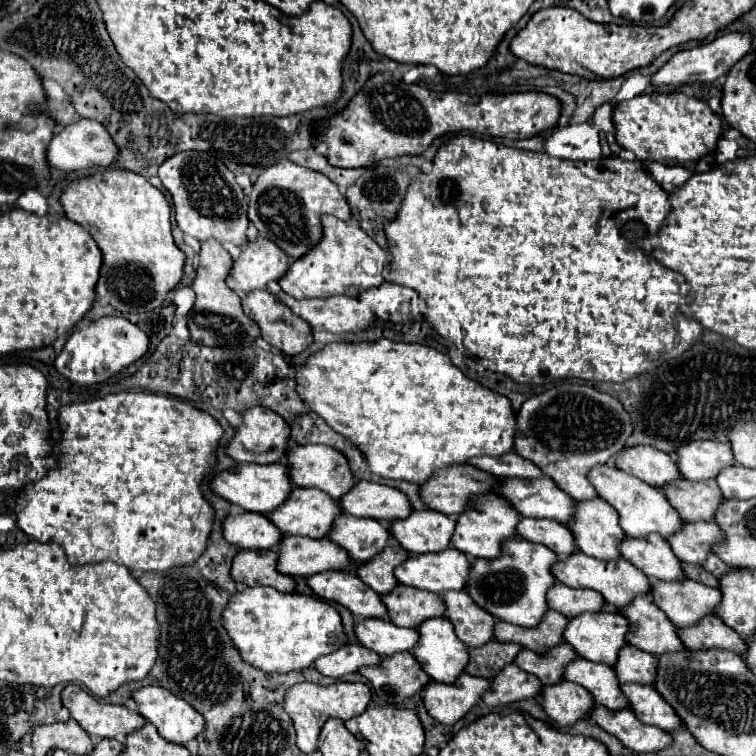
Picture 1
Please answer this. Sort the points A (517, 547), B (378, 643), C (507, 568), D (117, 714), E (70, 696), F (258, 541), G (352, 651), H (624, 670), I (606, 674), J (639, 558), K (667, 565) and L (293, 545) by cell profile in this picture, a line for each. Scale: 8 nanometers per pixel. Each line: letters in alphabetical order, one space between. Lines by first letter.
A C
B
D E
F
G
H
I
J K
L

